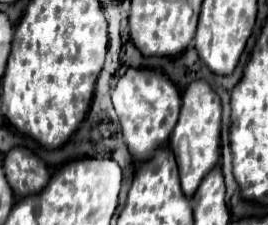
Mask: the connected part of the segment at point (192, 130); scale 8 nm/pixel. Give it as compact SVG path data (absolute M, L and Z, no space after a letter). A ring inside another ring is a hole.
M197 79L189 83L189 87L183 93L183 103L181 103L181 113L179 121L171 133L169 147L175 153L177 165L179 165L179 177L181 177L181 187L187 197L195 193L199 187L201 179L217 165L221 149L219 149L219 133L221 133L221 101L219 95L209 87L207 81Z

